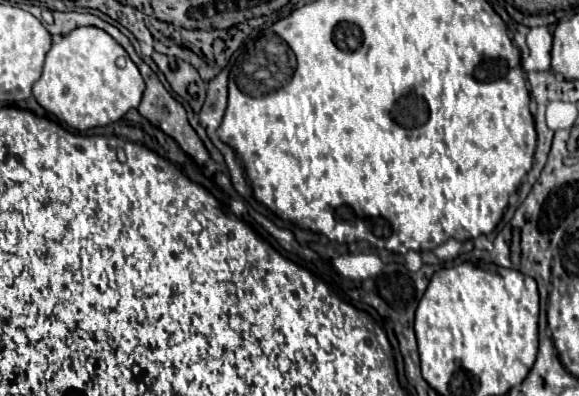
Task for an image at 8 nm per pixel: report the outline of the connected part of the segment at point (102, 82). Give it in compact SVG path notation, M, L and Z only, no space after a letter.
M77 28L67 36L53 42L51 50L45 56L45 66L41 78L33 84L35 100L51 114L55 114L61 122L65 122L73 130L89 130L97 126L107 126L123 118L131 108L137 108L145 90L145 82L131 62L127 52L103 30L99 28Z

